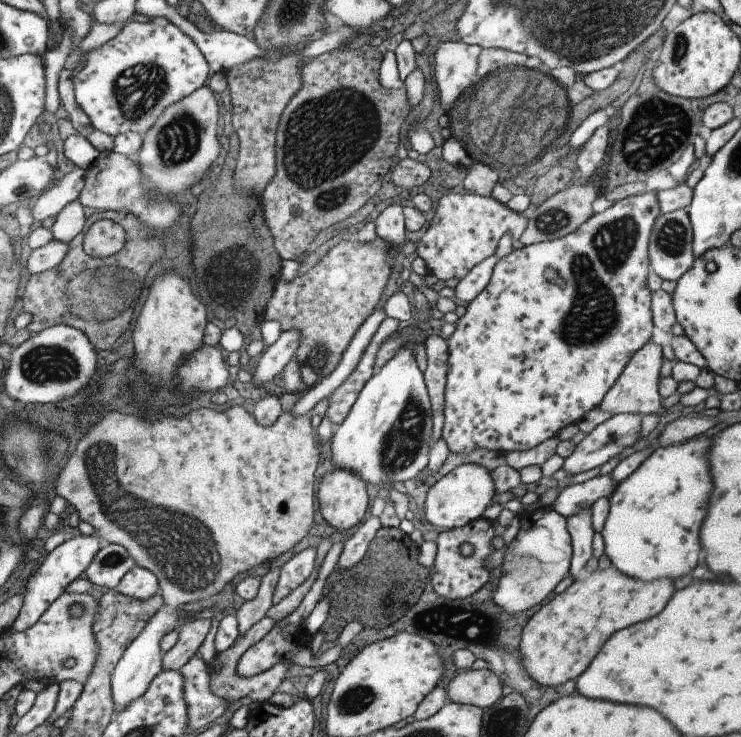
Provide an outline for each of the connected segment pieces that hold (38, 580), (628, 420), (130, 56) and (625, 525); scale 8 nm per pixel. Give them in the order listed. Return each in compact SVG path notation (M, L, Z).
M98 535L76 536L56 547L51 553L41 559L41 565L35 574L32 574L26 584L26 591L23 596L23 605L20 609L18 618L13 622L13 631L25 631L32 628L45 610L62 594L70 582L80 578L92 562L92 559L98 554L100 544Z
M618 413L598 425L564 459L563 469L575 475L606 464L641 438L642 419L641 415Z
M166 17L149 18L148 22L126 22L116 37L82 54L79 62L84 66L73 77L76 102L94 129L114 137L127 132L146 134L171 104L204 86L209 78L209 64L198 45Z
M697 436L677 445L658 447L632 474L617 484L609 498L609 513L601 534L605 554L618 570L632 578L651 581L680 578L696 568L700 554L700 528L712 494L712 476L706 456L712 444L710 437Z

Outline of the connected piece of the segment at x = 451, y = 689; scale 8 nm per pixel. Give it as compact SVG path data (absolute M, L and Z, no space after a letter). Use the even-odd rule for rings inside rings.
M468 669L459 671L446 686L452 703L474 705L485 709L502 698L500 677L490 669Z

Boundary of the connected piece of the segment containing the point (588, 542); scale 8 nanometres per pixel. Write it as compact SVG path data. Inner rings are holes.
M586 507L566 517L567 529L571 536L573 548L569 574L574 581L581 581L588 574L584 572L586 562L592 558L592 537L595 530L593 527L591 508Z

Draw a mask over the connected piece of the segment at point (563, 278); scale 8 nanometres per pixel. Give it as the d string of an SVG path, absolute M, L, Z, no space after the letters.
M657 191L631 195L617 201L604 212L592 215L574 232L559 239L513 249L496 263L486 288L466 304L466 313L457 320L455 332L447 338L449 367L445 386L445 423L439 435L447 442L450 451L466 454L476 448L486 448L508 454L514 450L530 450L542 444L544 440L557 436L559 430L565 426L579 423L590 410L600 406L632 355L651 340L655 324L651 309L652 292L647 285L647 278L652 272L649 263L649 236L654 221L661 213Z

